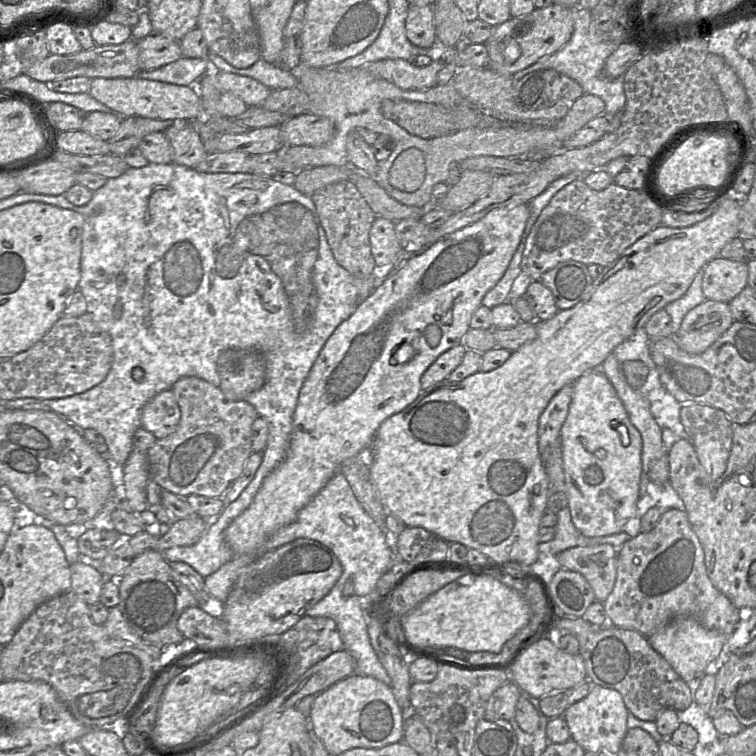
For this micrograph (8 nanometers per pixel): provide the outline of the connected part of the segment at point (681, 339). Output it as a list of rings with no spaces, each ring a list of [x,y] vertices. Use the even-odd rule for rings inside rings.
[[[705,300],[685,315],[673,337],[683,351],[701,354],[733,323],[729,303]]]

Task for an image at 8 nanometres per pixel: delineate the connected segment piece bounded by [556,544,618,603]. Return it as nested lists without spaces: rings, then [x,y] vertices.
[[[610,544],[577,546],[556,555],[562,569],[580,573],[594,591],[596,601],[603,603],[613,590],[617,577],[618,550]]]

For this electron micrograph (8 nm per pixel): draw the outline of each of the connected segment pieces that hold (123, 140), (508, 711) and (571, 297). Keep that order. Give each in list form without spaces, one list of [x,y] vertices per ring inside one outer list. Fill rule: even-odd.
[[[142,116],[122,117],[117,132],[107,141],[110,153],[122,156],[132,148],[138,147],[142,138],[157,131],[165,131],[173,124],[173,120],[152,119]]]
[[[512,681],[493,692],[489,698],[484,717],[490,721],[507,720],[514,718],[515,708],[522,691]]]
[[[572,260],[545,272],[539,281],[552,292],[559,310],[570,309],[585,299],[593,283],[587,266]]]

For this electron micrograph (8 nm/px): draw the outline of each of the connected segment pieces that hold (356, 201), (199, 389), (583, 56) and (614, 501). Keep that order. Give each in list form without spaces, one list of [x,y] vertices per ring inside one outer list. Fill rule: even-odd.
[[[353,180],[338,181],[317,190],[311,196],[329,247],[340,266],[357,278],[376,275],[370,247],[370,229],[378,217],[358,191]]]
[[[182,377],[172,386],[180,408],[181,418],[177,429],[156,443],[147,451],[150,479],[164,490],[181,498],[196,494],[205,497],[222,498],[227,487],[242,473],[244,465],[252,453],[252,424],[258,413],[244,399],[228,400],[217,387],[197,377]]]
[[[573,7],[573,19],[574,29],[568,43],[553,54],[541,57],[536,63],[516,72],[512,75],[512,80],[517,82],[531,72],[553,69],[576,81],[582,87],[584,94],[600,97],[605,103],[605,113],[602,115],[619,115],[623,112],[626,104],[623,77],[615,79],[605,77],[604,64],[620,44],[603,41],[598,36],[590,10]]]
[[[596,369],[586,372],[572,385],[572,400],[560,430],[571,519],[575,528],[587,537],[617,534],[637,514],[642,474],[642,437],[602,371]]]

